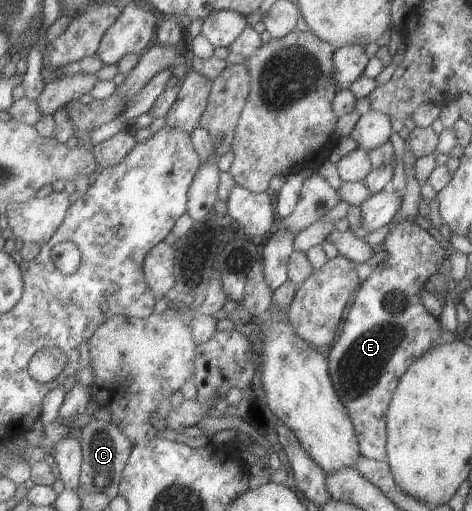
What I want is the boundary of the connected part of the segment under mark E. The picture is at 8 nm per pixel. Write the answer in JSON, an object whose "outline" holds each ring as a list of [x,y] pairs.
{"outline":[[[404,167],[404,176],[407,180],[406,188],[401,192],[401,203],[398,207],[397,213],[393,218],[393,225],[388,229],[386,236],[383,238],[383,241],[380,244],[381,250],[386,252],[387,256],[381,263],[373,266],[373,269],[370,271],[370,274],[360,282],[358,291],[356,292],[356,296],[354,296],[354,302],[350,306],[348,310],[348,314],[346,314],[346,319],[344,320],[344,324],[342,324],[342,330],[340,330],[340,335],[338,339],[334,342],[333,346],[330,348],[327,357],[327,371],[329,372],[329,377],[333,386],[333,389],[336,391],[336,396],[340,399],[340,402],[343,404],[344,408],[348,411],[350,420],[353,424],[353,429],[356,433],[356,438],[358,441],[360,455],[363,457],[374,459],[380,462],[384,462],[387,460],[387,454],[385,451],[385,442],[387,439],[387,430],[386,430],[386,411],[394,394],[396,385],[400,380],[400,377],[404,374],[404,371],[408,368],[409,364],[412,364],[413,360],[419,359],[421,354],[427,353],[432,347],[438,346],[440,344],[440,336],[441,334],[441,326],[437,321],[437,317],[426,311],[426,308],[422,305],[420,301],[420,291],[423,289],[424,282],[426,279],[436,272],[443,270],[445,266],[446,257],[444,256],[443,242],[436,236],[435,233],[426,232],[420,226],[416,225],[414,218],[418,216],[418,206],[420,206],[420,202],[422,202],[422,195],[420,192],[420,187],[418,186],[418,182],[414,177],[414,171],[412,169],[406,169]]]}

